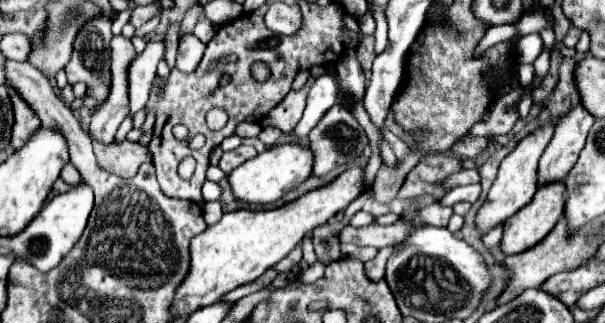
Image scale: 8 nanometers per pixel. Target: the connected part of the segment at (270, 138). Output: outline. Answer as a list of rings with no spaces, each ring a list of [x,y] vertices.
[[[264,128],[258,138],[264,142],[266,148],[272,148],[272,146],[276,146],[276,142],[280,142],[282,132],[278,128]]]

